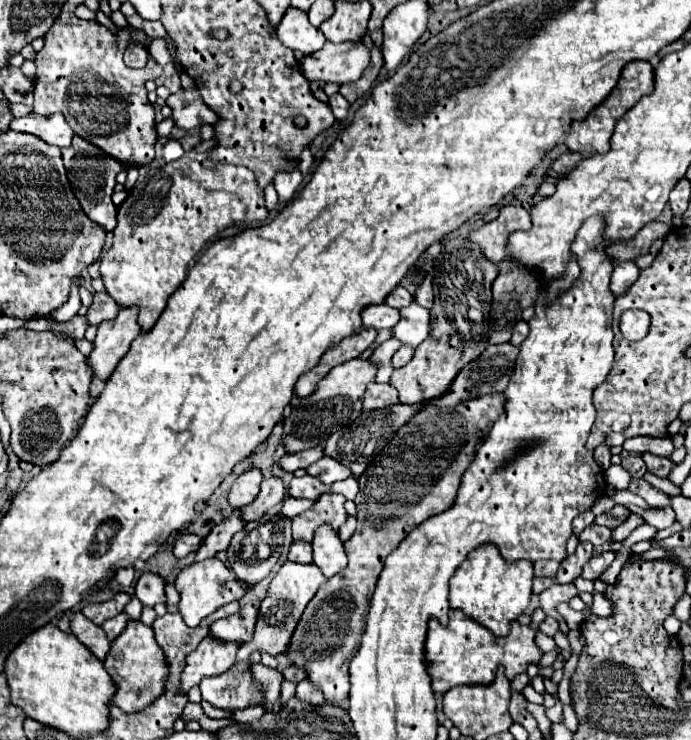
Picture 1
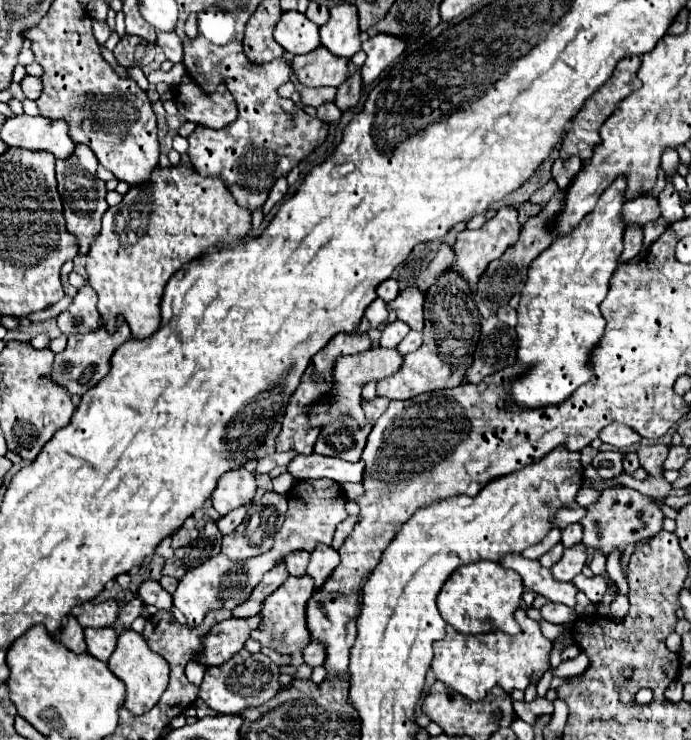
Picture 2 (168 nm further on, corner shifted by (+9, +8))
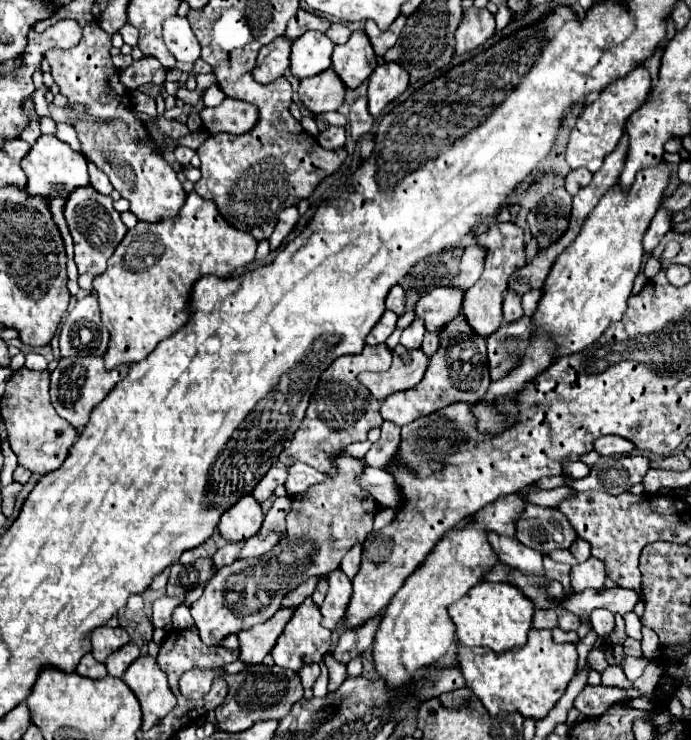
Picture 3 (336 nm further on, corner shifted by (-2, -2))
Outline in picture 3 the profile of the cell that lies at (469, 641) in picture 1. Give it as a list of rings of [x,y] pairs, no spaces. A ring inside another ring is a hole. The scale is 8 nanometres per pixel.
[[[532,629],[524,647],[504,651],[502,655],[494,655],[494,659],[482,659],[486,653],[492,651],[488,651],[488,647],[458,645],[460,667],[464,679],[468,679],[466,687],[478,695],[492,717],[496,717],[500,711],[508,711],[520,713],[524,719],[544,719],[564,695],[578,667],[576,645],[556,643],[550,629]]]

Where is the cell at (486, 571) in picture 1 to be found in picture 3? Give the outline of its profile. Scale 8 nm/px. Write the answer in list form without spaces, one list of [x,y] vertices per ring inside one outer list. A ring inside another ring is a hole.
[[[478,583],[468,595],[460,601],[452,603],[448,609],[454,625],[456,637],[466,647],[488,647],[492,651],[508,651],[514,647],[522,647],[526,643],[528,631],[532,629],[534,605],[528,597],[520,593],[520,589],[508,583]]]

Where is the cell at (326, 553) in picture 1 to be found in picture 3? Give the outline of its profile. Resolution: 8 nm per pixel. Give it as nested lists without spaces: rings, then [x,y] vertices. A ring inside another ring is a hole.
[[[340,569],[332,571],[332,575],[328,575],[328,583],[330,583],[330,591],[320,607],[320,613],[322,613],[322,627],[334,631],[336,625],[342,621],[346,607],[350,603],[352,583]]]

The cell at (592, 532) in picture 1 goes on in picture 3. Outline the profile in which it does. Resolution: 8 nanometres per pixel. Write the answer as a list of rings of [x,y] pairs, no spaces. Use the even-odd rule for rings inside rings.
[[[576,539],[572,545],[570,545],[570,549],[568,549],[578,561],[586,561],[588,557],[590,557],[590,547],[588,547],[588,543],[584,543],[584,539]]]

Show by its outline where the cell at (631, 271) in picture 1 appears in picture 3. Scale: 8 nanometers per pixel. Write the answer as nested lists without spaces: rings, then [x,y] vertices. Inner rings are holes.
[[[658,209],[646,235],[644,235],[644,251],[652,253],[652,249],[660,243],[660,239],[672,229],[672,219],[674,215],[668,209]]]

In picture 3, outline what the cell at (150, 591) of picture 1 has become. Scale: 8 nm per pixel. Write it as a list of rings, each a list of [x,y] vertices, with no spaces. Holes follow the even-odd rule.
[[[180,605],[180,607],[174,609],[172,627],[174,627],[174,629],[190,629],[190,627],[194,627],[194,619],[192,619],[190,609],[188,609],[186,605]]]

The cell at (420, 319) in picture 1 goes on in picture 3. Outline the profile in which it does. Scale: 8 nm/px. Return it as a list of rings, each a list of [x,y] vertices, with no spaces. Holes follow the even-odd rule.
[[[452,285],[436,287],[416,303],[414,311],[418,317],[424,317],[428,331],[436,331],[436,327],[448,325],[460,313],[462,297],[464,297],[462,287]]]

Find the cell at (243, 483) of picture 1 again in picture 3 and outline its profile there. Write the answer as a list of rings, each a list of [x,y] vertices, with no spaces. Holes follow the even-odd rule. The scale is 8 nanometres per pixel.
[[[248,495],[248,499],[240,499],[240,503],[222,515],[218,531],[230,543],[246,541],[260,531],[262,519],[264,515],[260,505],[252,501],[252,495]]]

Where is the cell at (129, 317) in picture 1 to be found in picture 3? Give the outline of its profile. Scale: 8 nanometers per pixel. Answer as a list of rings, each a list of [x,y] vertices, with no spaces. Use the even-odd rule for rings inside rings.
[[[88,355],[88,357],[72,357],[72,359],[60,359],[58,367],[52,371],[50,377],[50,397],[52,397],[52,405],[56,409],[56,413],[66,419],[72,427],[82,429],[88,419],[90,419],[90,411],[112,391],[112,387],[122,381],[128,373],[128,365],[118,365],[112,371],[104,369],[104,359],[96,357],[96,355]]]

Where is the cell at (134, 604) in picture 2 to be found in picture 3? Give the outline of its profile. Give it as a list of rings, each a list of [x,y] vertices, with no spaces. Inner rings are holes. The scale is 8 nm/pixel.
[[[160,597],[154,601],[154,615],[152,623],[154,627],[166,627],[172,623],[172,611],[184,603],[184,597],[174,599],[174,597]]]

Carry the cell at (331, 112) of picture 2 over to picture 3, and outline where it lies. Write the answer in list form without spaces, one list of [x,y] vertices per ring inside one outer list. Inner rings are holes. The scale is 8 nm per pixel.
[[[332,125],[328,131],[320,133],[318,141],[320,141],[320,145],[326,147],[326,149],[340,149],[340,147],[344,147],[344,141],[346,141],[344,127],[334,127],[334,125]]]

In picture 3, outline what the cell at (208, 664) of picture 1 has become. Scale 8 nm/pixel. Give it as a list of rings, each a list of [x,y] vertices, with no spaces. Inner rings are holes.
[[[282,607],[272,619],[268,619],[268,623],[262,623],[260,627],[252,627],[248,631],[242,631],[238,635],[240,659],[250,665],[262,663],[262,659],[272,651],[276,639],[284,631],[292,613],[294,613],[294,607]]]

